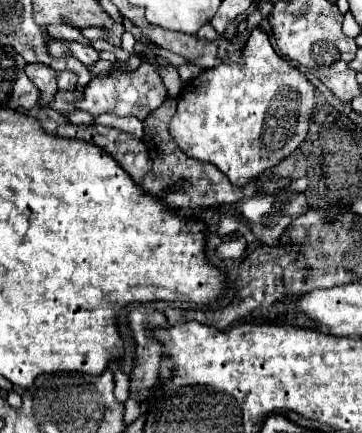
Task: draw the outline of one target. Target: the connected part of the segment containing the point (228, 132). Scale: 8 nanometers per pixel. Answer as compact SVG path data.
M261 27L251 31L243 59L245 67L221 63L201 71L195 81L185 81L177 113L169 123L169 133L183 153L213 163L237 187L261 177L303 143L315 105L313 85L295 65L275 53Z

